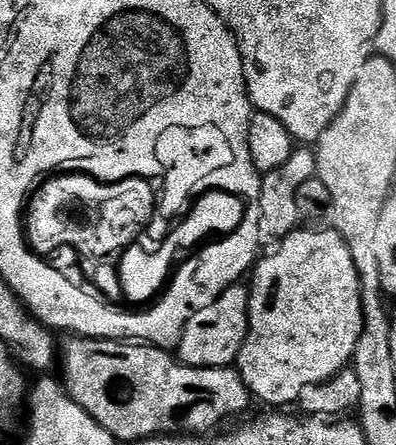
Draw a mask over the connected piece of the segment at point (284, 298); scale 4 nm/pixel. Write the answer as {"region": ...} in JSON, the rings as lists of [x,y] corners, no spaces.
{"region":[[[298,229],[292,231],[286,239],[272,253],[266,257],[258,258],[252,272],[251,286],[249,287],[249,332],[243,341],[243,349],[239,353],[235,369],[241,375],[241,379],[247,385],[250,396],[254,400],[262,399],[270,403],[270,408],[285,409],[288,403],[296,404],[301,394],[316,383],[325,383],[335,377],[340,371],[346,370],[353,362],[355,345],[359,345],[359,333],[363,333],[363,305],[361,304],[361,286],[359,285],[359,273],[355,269],[355,261],[351,257],[351,249],[347,249],[347,241],[339,237],[339,233],[332,229],[326,231],[304,231]]]}

